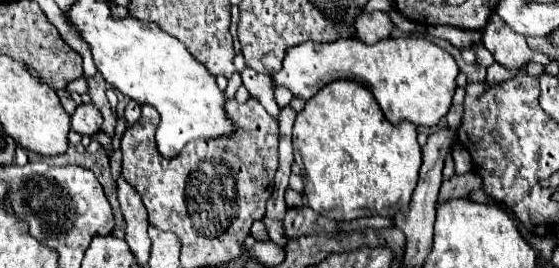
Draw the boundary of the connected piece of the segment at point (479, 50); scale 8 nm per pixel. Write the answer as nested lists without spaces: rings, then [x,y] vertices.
[[[475,45],[473,49],[475,49],[475,53],[477,53],[477,63],[479,63],[479,65],[489,67],[489,65],[495,63],[495,57],[493,57],[493,55],[483,47],[483,45]]]

